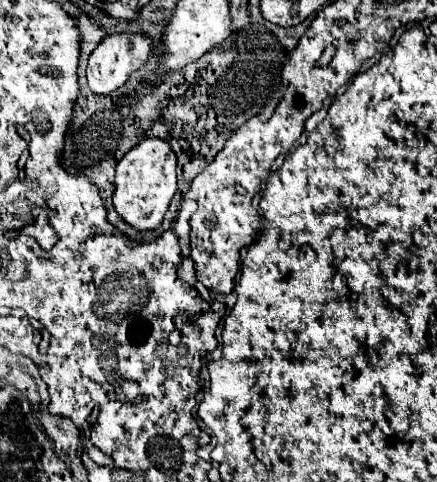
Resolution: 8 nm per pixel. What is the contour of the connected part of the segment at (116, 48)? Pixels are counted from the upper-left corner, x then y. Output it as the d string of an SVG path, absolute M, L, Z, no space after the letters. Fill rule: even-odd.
M113 34L113 36L105 36L99 42L99 46L93 50L93 54L89 56L89 66L87 66L89 88L95 94L107 94L107 92L113 92L115 88L123 86L127 82L127 78L149 60L151 48L153 48L153 42L143 34L117 34L117 36Z

